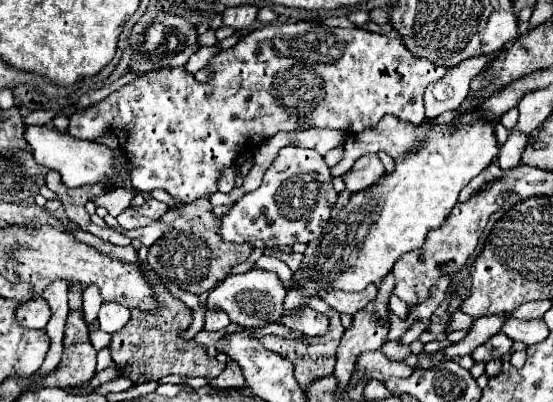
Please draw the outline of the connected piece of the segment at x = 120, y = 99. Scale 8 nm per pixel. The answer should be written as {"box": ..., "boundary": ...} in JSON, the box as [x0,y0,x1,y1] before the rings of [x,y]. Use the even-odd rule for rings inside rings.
{"box":[67,22,443,204],"boundary":[[[323,22],[269,24],[253,30],[233,48],[217,54],[213,58],[213,70],[213,80],[209,84],[197,84],[185,66],[143,74],[105,100],[77,110],[69,118],[67,132],[81,140],[97,140],[107,132],[115,134],[121,150],[125,150],[133,164],[133,188],[141,192],[163,188],[173,198],[189,204],[205,194],[217,192],[221,172],[229,168],[239,154],[255,148],[281,130],[295,132],[315,126],[355,134],[375,126],[385,114],[393,114],[411,124],[423,122],[423,92],[431,82],[443,76],[441,66],[415,58],[399,38],[387,38],[355,26],[329,28]]]}

